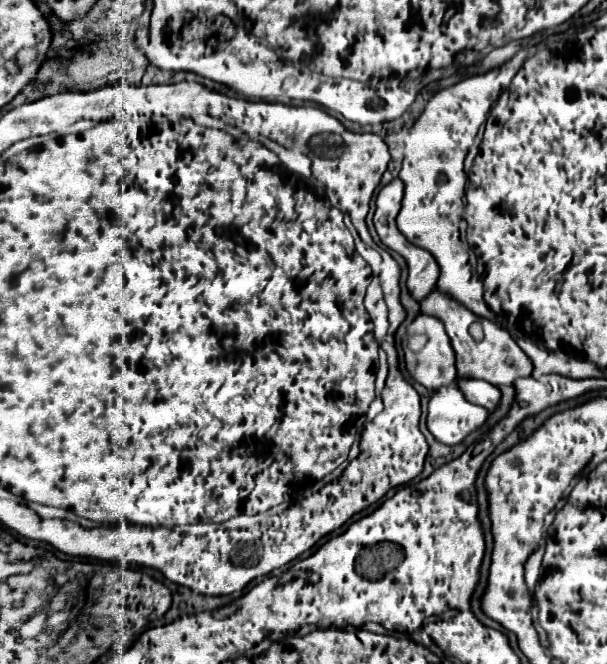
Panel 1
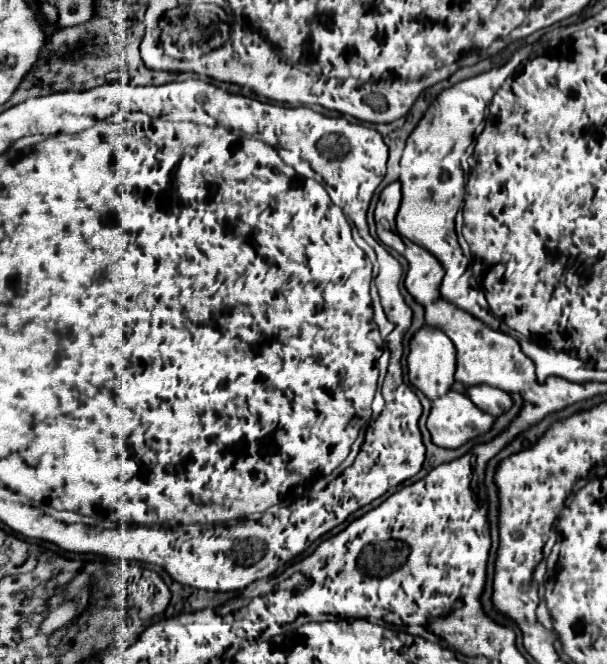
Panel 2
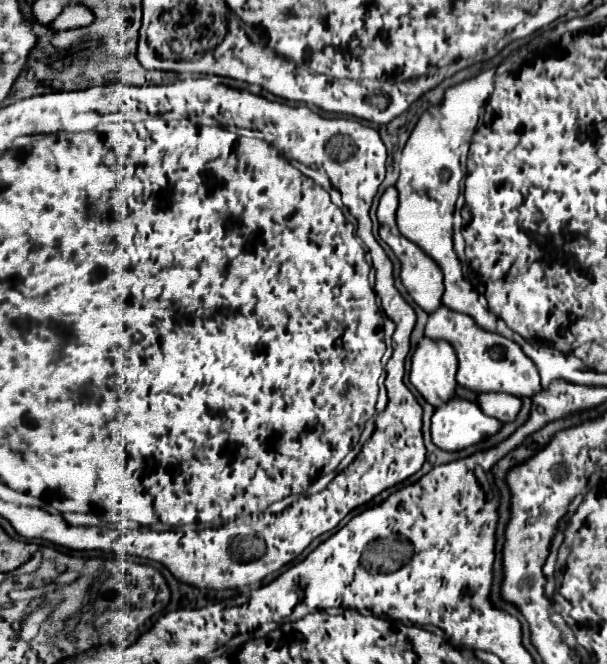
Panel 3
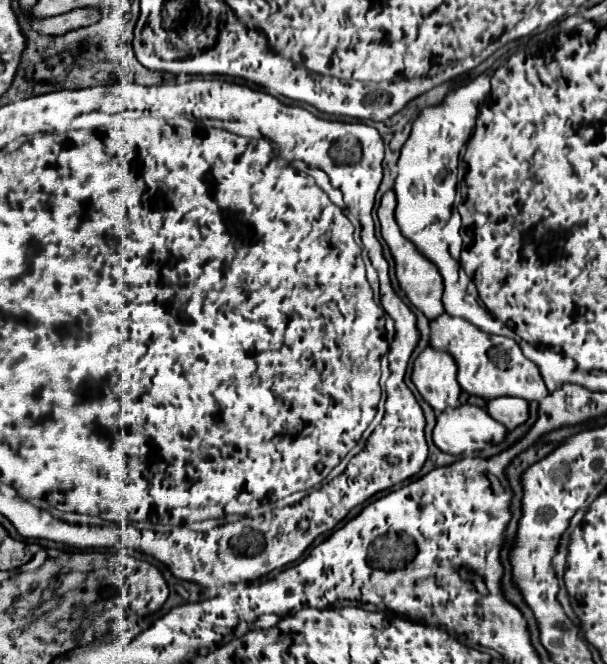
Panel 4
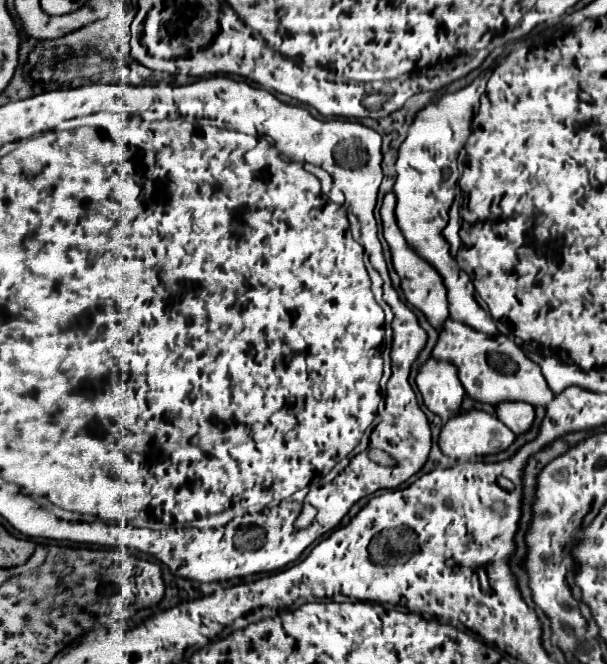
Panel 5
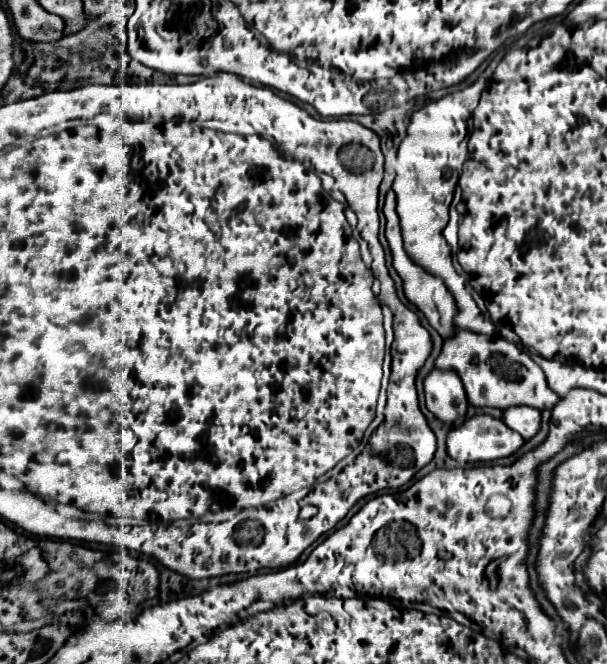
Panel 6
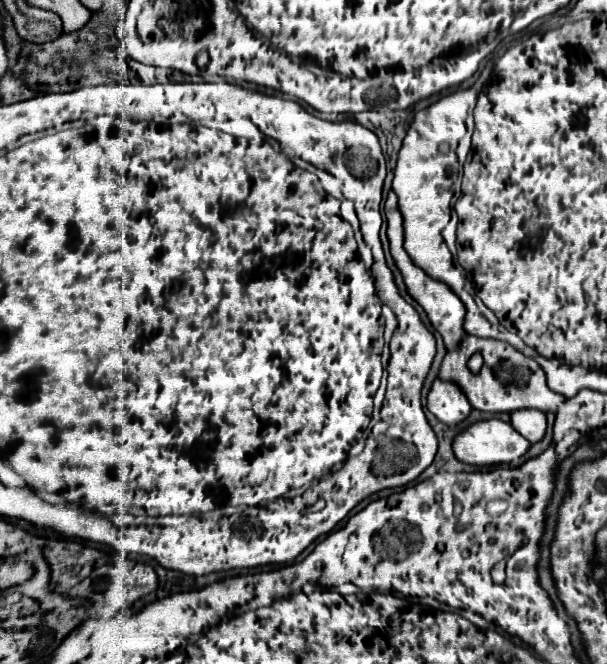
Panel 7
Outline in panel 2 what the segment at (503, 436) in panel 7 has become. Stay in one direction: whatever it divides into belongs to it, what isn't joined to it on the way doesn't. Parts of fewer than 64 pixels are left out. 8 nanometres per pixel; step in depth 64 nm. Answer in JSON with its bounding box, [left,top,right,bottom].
[428,390,494,448]

